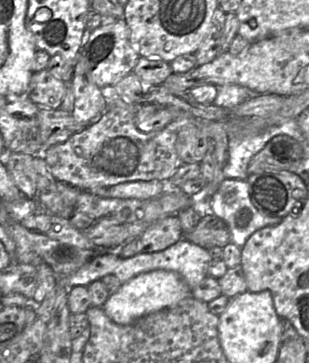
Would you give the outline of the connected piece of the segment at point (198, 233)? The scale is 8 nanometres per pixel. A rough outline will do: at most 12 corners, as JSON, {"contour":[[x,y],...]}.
{"contour":[[212,213],[183,239],[207,250],[231,242],[228,225]]}

